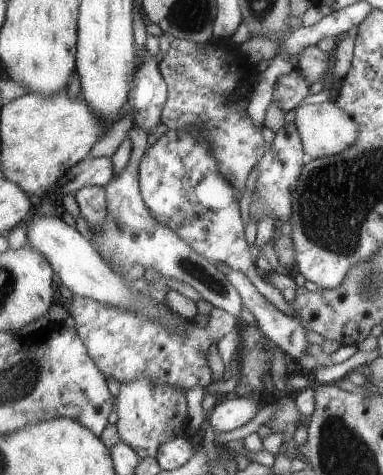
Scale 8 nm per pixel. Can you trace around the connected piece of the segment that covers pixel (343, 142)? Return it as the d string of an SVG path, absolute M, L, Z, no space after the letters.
M334 102L305 104L296 109L296 119L306 153L310 159L321 159L339 154L351 147L359 139L359 123Z

